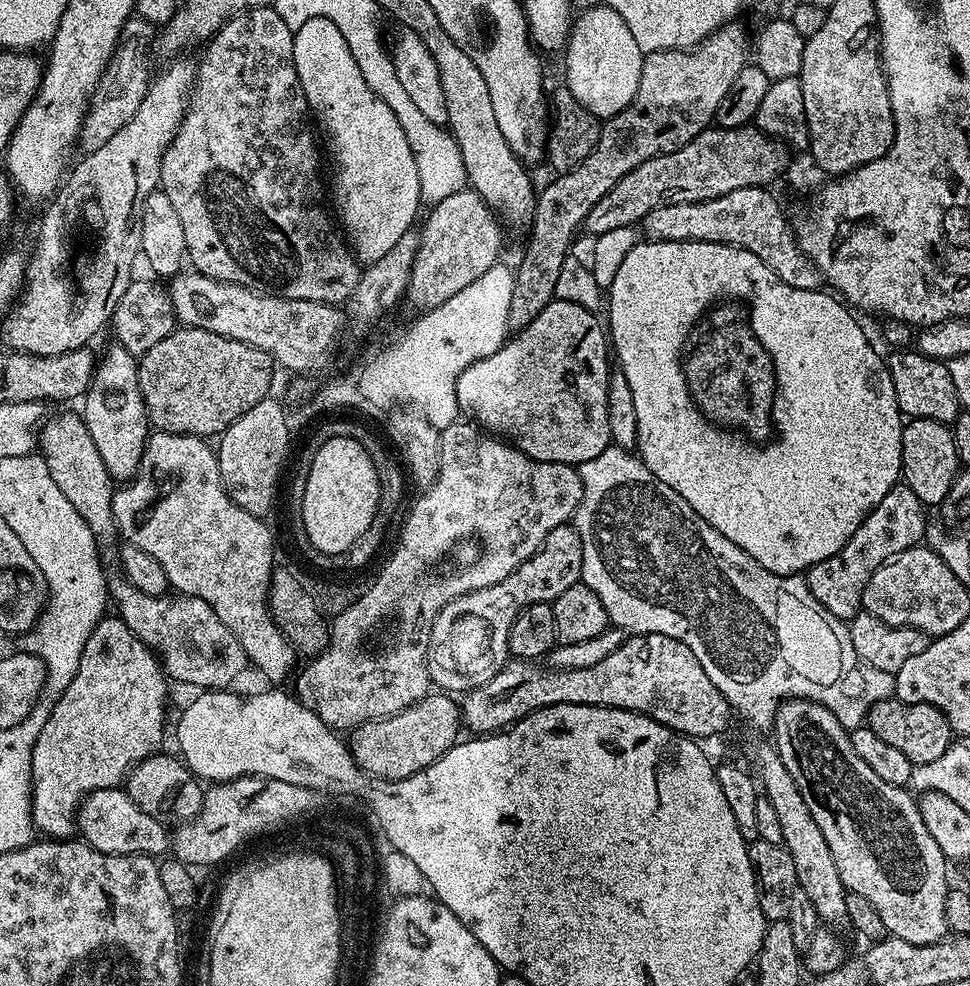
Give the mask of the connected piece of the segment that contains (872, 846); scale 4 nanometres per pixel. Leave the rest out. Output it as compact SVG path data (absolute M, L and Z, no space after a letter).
M785 700L776 709L775 732L778 754L786 770L790 770L790 778L798 782L798 790L802 790L802 798L806 798L814 822L818 822L826 837L844 887L854 894L862 894L862 898L878 910L878 918L882 918L888 936L897 936L902 938L902 942L914 942L918 946L937 944L945 939L949 935L946 894L950 891L950 864L944 859L942 850L938 850L938 842L934 842L930 830L926 830L926 822L922 822L920 806L913 793L890 786L890 782L882 782L882 778L878 778L878 774L874 774L858 754L854 754L849 729L842 727L838 718L818 702Z

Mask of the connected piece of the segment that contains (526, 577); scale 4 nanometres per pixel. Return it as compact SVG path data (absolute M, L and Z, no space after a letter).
M566 523L550 532L544 545L502 582L459 596L446 605L434 620L428 643L428 673L433 685L448 694L486 686L510 659L508 643L514 618L523 608L557 600L562 590L581 583L583 561L582 538L571 523Z

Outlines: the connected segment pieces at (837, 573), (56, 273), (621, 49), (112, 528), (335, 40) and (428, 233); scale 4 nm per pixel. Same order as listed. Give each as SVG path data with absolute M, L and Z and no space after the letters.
M895 484L890 494L886 494L886 498L882 498L882 502L878 502L878 506L870 510L862 526L854 530L850 542L846 542L846 546L842 546L838 554L830 554L830 558L808 569L806 579L810 594L818 598L820 605L831 616L837 616L845 622L852 621L862 610L860 599L866 582L870 582L870 574L874 574L874 570L878 570L878 566L886 563L891 556L902 554L902 550L915 548L923 541L920 540L923 536L925 539L924 512L926 505L918 498L918 494L914 494L914 490L910 490L908 484Z
M176 58L171 61L172 64L164 73L157 75L152 83L148 85L148 93L146 98L142 98L142 106L138 106L138 114L134 114L134 118L130 118L130 122L126 122L126 126L122 126L122 130L118 130L118 134L114 134L114 138L110 138L110 142L102 142L102 146L98 146L98 150L87 153L83 158L77 159L74 167L67 173L66 179L62 187L55 193L52 206L47 210L42 228L40 230L40 238L36 242L36 253L31 253L28 261L28 270L26 273L26 287L21 291L18 302L13 304L10 311L3 317L4 320L4 340L9 349L18 352L28 352L32 356L53 356L54 354L66 354L70 350L78 350L85 347L100 332L100 327L107 325L112 318L112 312L118 306L118 298L122 298L122 294L127 290L128 285L134 279L132 273L132 263L135 262L136 256L141 255L140 239L142 238L142 210L144 209L144 200L149 194L157 191L160 183L160 167L162 166L162 158L166 154L166 150L170 146L170 142L176 136L176 131L180 128L180 123L184 120L185 114L188 112L188 101L192 98L192 90L196 86L196 74L198 64L195 59L184 60L188 58Z
M607 4L577 15L564 47L565 87L599 120L618 115L634 98L644 65L644 53L622 16Z
M79 411L62 412L58 416L45 419L38 441L39 451L48 463L50 476L58 482L58 488L66 498L70 498L70 506L82 514L82 522L90 526L97 545L112 544L118 540L116 519L112 509L114 481L106 470L106 462L102 462L102 454L98 454L98 446L94 446L94 438L90 438L90 430L86 430L86 422Z
M315 16L298 25L294 32L294 66L311 115L328 135L336 167L332 184L330 180L330 200L336 203L339 227L357 261L372 264L398 246L398 238L415 225L416 211L422 208L418 162L410 142L406 142L404 124L370 90L354 54L350 54L350 46L346 46L346 38L342 38L342 30L330 18Z
M465 190L452 194L431 205L429 212L432 213L419 231L420 245L406 293L407 303L419 310L442 306L446 298L454 298L458 290L482 278L501 259L500 251L504 248L505 229L501 219L476 192Z

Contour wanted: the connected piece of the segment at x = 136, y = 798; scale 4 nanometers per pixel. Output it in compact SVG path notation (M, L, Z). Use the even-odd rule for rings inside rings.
M164 755L148 756L141 764L136 765L126 777L126 791L137 806L150 814L150 818L165 826L179 826L193 820L200 813L204 805L205 789L201 781L192 775L183 759L175 755Z

